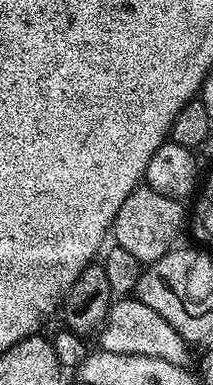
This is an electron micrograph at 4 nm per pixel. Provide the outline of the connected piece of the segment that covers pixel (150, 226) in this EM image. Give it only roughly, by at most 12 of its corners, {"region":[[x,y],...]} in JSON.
{"region":[[135,188],[112,223],[115,247],[152,264],[177,243],[181,201]]}

